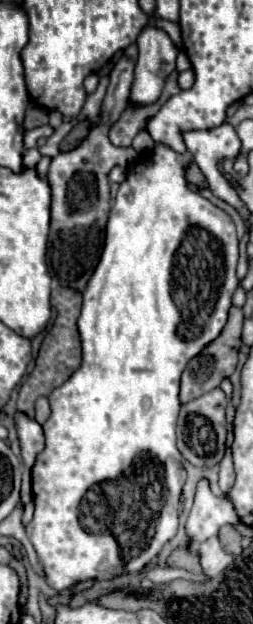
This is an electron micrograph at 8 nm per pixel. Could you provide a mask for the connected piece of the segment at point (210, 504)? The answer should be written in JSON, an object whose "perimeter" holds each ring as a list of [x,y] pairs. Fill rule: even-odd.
{"perimeter":[[[201,478],[197,482],[197,494],[193,508],[187,518],[187,538],[191,544],[201,544],[211,536],[217,536],[219,528],[225,524],[237,524],[237,512],[229,498],[213,496],[209,490],[209,480]]]}

